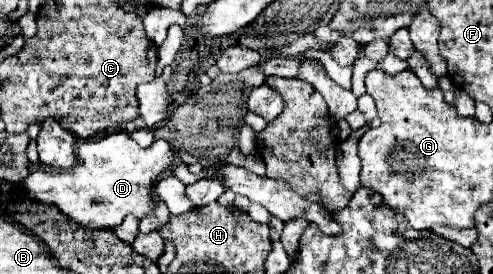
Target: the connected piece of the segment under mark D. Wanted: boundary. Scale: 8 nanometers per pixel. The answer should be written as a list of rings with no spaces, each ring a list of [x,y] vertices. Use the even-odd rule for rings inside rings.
[[[116,132],[104,138],[86,140],[77,149],[78,162],[68,170],[34,170],[20,184],[26,194],[38,202],[54,204],[62,214],[86,228],[112,230],[122,224],[128,214],[140,216],[158,196],[156,182],[174,166],[174,150],[166,140],[156,140],[148,148],[140,148],[128,134]]]

